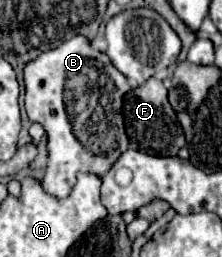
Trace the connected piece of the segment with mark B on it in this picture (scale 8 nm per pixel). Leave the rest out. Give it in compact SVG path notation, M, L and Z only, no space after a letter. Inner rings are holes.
M72 37L72 39L68 39L68 41L62 41L62 43L60 43L60 45L56 47L56 49L50 49L50 51L44 51L44 53L42 53L40 57L36 57L34 61L30 61L30 63L28 63L28 65L24 67L24 83L26 83L26 97L24 97L24 107L26 107L26 113L28 113L28 119L30 119L32 123L40 123L40 125L44 127L44 131L46 131L46 137L48 137L48 141L46 141L46 153L48 153L48 163L46 163L46 173L44 173L44 177L42 177L42 185L46 187L46 191L48 191L48 193L52 193L54 197L60 197L60 199L64 199L64 197L68 197L68 193L70 193L70 191L72 191L72 187L76 185L76 175L78 175L78 173L94 173L94 175L98 175L98 177L102 179L102 177L104 177L104 173L108 173L108 169L110 169L110 167L112 167L112 165L114 165L114 163L118 161L118 157L120 157L120 155L122 155L122 153L124 153L124 151L128 149L128 145L130 145L130 141L128 141L128 135L126 135L126 129L124 129L124 115L122 115L122 101L124 101L124 97L126 97L126 95L128 95L128 93L130 93L130 91L134 89L134 87L132 87L132 85L128 83L128 79L126 79L126 77L124 77L124 75L122 75L122 73L120 73L120 71L118 71L118 69L116 69L116 67L112 65L112 61L110 61L110 57L106 57L104 53L100 53L100 51L96 51L96 49L92 47L92 43L90 43L90 39L86 39L86 37ZM112 85L114 85L114 95L110 95L110 91L108 91L108 89L110 89ZM76 93L82 93L82 95L78 95L80 99L82 99L82 97L86 97L86 99L90 99L90 105L88 105L88 107L90 107L90 111L88 111L88 113L80 113L80 115L68 115L68 109L66 109L66 107L72 107L72 105L74 105L74 101L72 101L72 99L76 97Z

